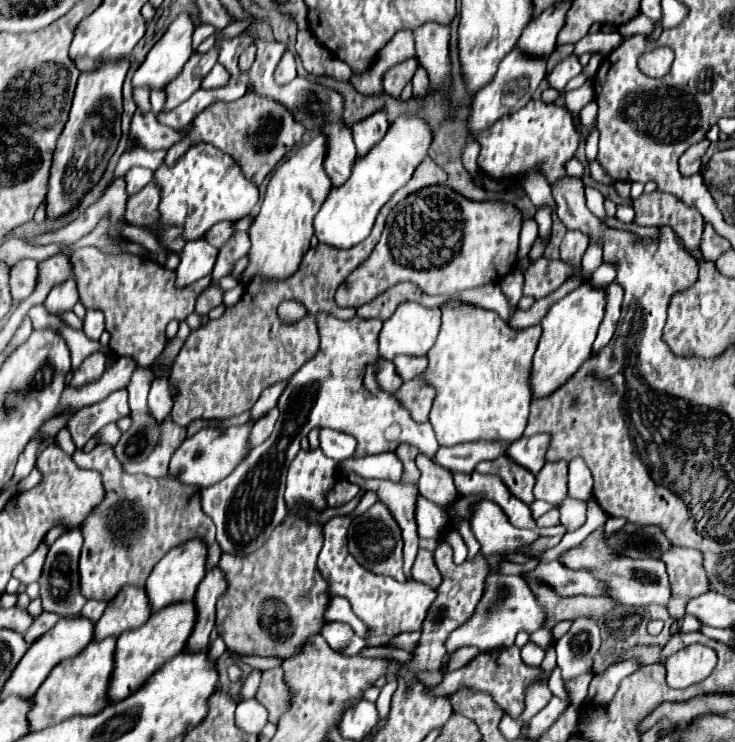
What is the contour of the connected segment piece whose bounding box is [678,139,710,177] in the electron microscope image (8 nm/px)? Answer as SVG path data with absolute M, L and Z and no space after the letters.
M702 139L700 143L696 143L694 147L688 147L678 161L679 171L684 177L688 175L694 175L700 171L700 161L708 149L710 141L708 139Z

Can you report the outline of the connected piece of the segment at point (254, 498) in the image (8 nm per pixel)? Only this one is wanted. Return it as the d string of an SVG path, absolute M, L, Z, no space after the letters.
M316 315L316 319L320 333L318 353L288 379L276 405L280 417L272 435L252 449L226 479L200 491L202 511L212 517L216 525L216 541L222 553L248 555L260 549L272 535L274 527L288 515L284 503L286 471L294 455L300 451L300 439L314 427L328 427L352 435L358 443L358 451L354 453L356 459L396 451L402 443L418 447L428 457L440 447L428 421L412 421L400 401L378 387L378 335L382 321L358 317L342 321L332 315Z

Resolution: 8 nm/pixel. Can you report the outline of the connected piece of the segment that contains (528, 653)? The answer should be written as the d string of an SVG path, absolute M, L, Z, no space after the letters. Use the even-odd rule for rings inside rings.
M526 643L526 645L520 649L520 657L522 657L522 661L524 661L526 665L530 665L530 667L540 667L540 663L542 663L542 659L544 659L544 651L542 651L538 645L534 645L534 643Z

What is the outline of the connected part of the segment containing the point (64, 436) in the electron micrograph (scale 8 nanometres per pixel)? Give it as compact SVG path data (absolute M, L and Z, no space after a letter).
M66 429L58 431L58 435L54 437L54 443L58 443L58 447L62 447L64 451L76 451L76 445L74 445L74 441Z

